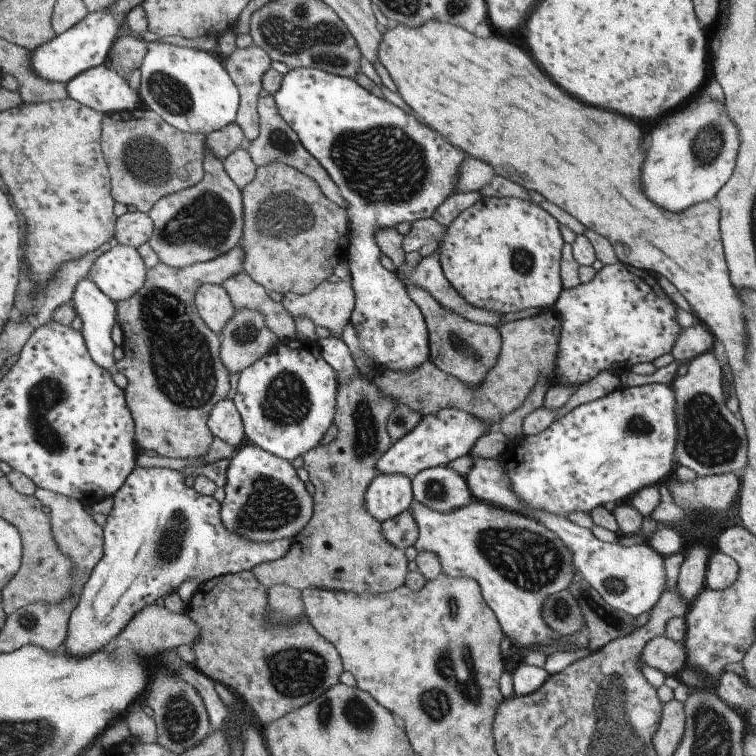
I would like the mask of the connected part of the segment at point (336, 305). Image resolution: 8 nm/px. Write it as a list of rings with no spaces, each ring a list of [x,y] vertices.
[[[350,280],[334,283],[325,281],[306,295],[288,292],[281,301],[294,318],[308,317],[314,325],[326,328],[330,337],[343,339],[345,327],[350,324],[353,311],[356,310],[356,289],[353,288]]]

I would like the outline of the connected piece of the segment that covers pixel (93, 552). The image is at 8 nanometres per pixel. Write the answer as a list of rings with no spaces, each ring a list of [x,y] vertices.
[[[38,487],[35,495],[45,506],[50,507],[55,540],[66,555],[76,560],[77,572],[73,578],[85,586],[104,555],[104,527],[93,520],[91,512],[85,510],[85,504],[76,498],[41,487]]]

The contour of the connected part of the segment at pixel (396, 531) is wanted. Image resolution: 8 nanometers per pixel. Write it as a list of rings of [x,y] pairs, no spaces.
[[[409,509],[395,518],[386,520],[384,522],[384,535],[397,548],[405,550],[409,546],[415,547],[420,535],[420,528],[413,511]]]

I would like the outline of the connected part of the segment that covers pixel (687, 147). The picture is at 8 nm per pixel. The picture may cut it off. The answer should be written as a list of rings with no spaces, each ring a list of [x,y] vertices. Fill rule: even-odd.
[[[706,94],[697,96],[673,110],[671,116],[665,116],[659,126],[649,134],[649,160],[645,160],[645,172],[641,172],[641,184],[645,194],[653,204],[661,206],[672,213],[684,211],[684,208],[695,203],[708,202],[717,191],[727,182],[732,173],[737,149],[739,146],[738,128],[726,112],[725,102],[717,102]]]

